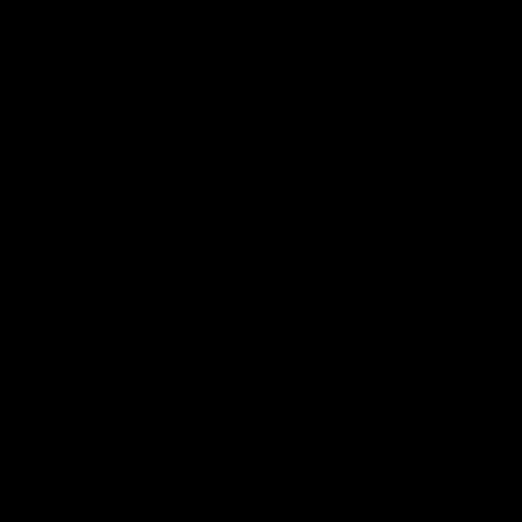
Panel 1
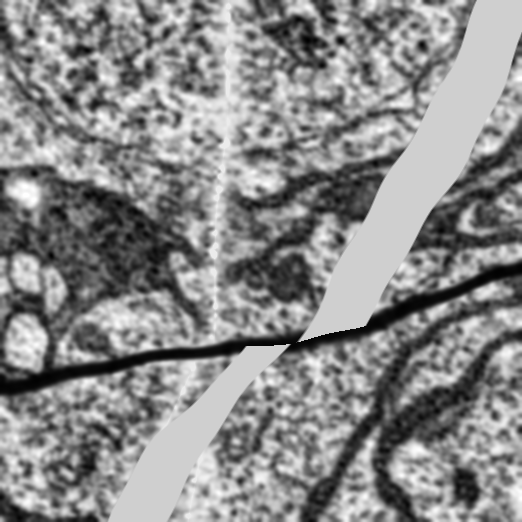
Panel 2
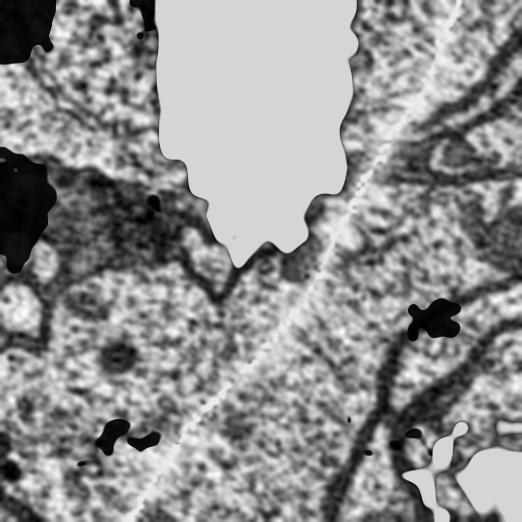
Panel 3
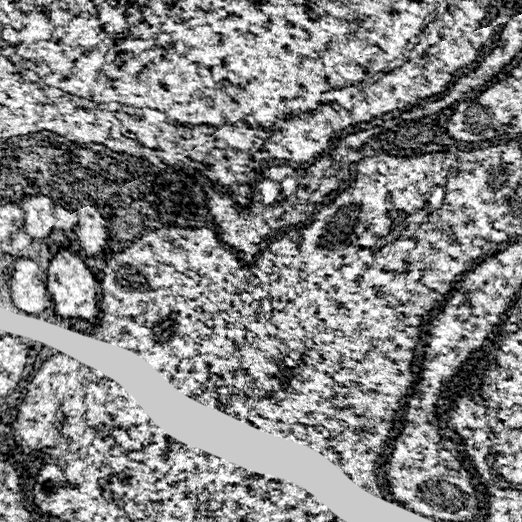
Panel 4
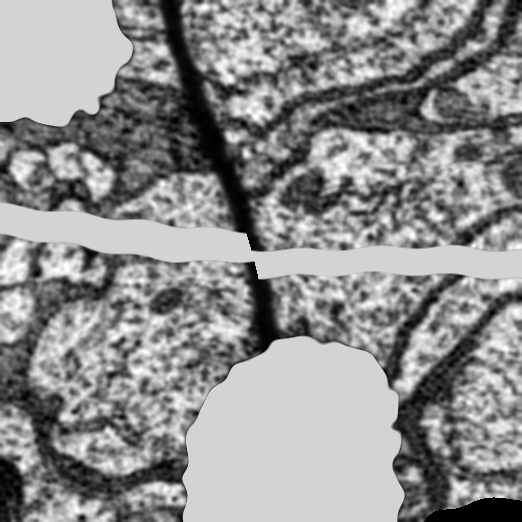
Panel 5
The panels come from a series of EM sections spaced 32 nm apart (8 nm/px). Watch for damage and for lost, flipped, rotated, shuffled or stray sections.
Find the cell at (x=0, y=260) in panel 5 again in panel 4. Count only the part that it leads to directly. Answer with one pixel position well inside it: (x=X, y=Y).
(x=29, y=292)

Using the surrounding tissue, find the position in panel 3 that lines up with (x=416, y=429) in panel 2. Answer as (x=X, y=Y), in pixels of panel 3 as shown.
(x=416, y=412)

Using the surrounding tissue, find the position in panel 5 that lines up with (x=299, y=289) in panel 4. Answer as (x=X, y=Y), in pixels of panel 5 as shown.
(x=283, y=282)

